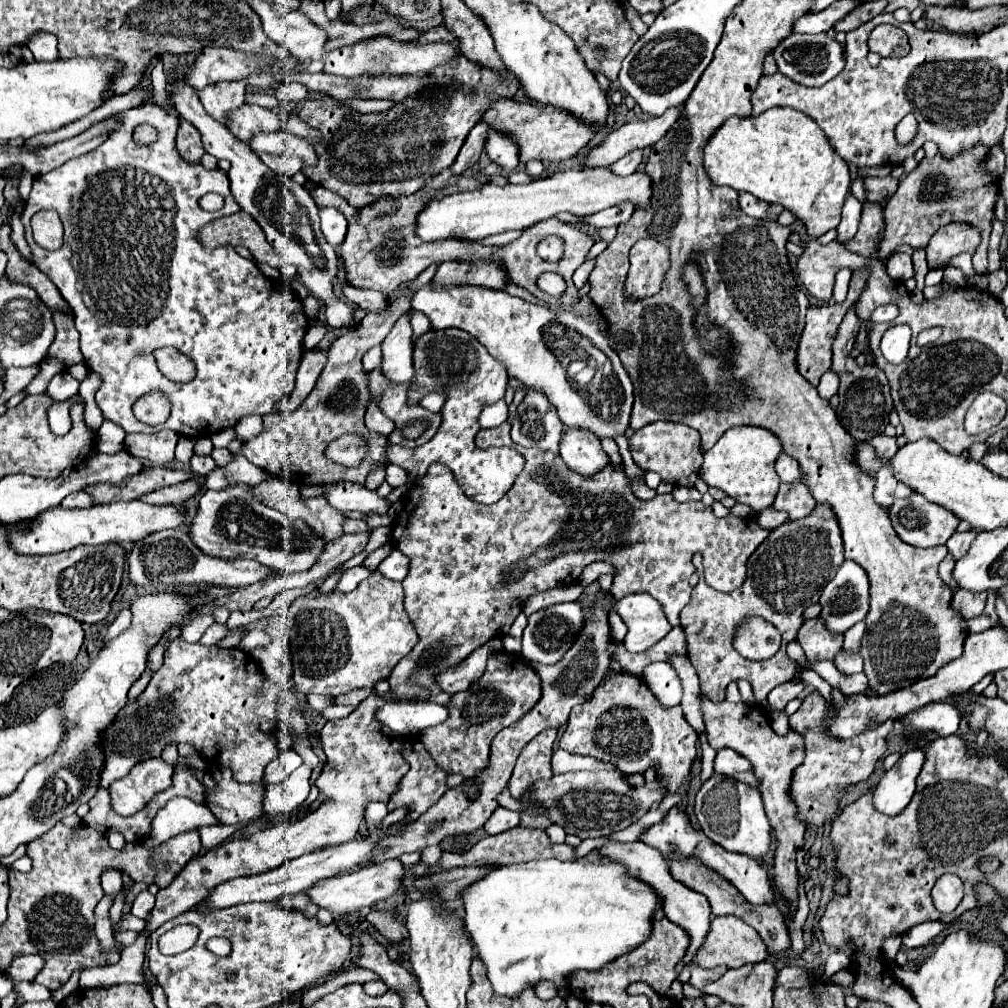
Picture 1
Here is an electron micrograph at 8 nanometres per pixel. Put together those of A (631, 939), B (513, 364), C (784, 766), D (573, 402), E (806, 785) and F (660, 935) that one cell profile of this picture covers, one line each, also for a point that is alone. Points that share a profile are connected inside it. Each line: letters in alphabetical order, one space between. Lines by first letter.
A
B D
C
E
F

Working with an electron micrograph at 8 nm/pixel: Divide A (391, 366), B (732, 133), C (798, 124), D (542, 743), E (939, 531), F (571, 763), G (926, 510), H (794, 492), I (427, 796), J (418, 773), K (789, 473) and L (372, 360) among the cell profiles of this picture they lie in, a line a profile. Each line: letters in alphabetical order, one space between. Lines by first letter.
A
B C
D
E G
F
H
I J
K
L

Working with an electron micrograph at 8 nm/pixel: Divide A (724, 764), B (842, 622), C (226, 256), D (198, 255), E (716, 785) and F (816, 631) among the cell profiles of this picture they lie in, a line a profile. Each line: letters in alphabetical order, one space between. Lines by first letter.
A
B
C D
E
F

